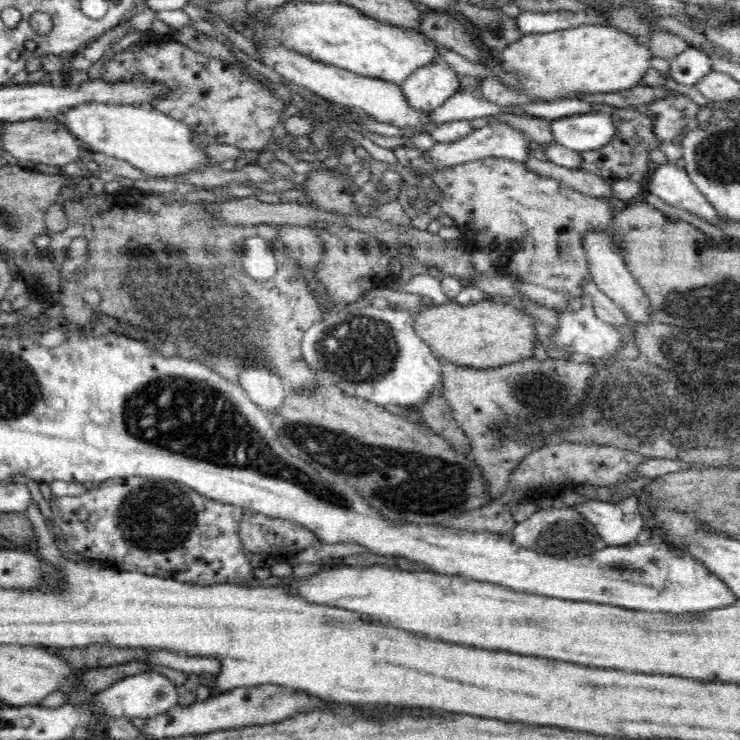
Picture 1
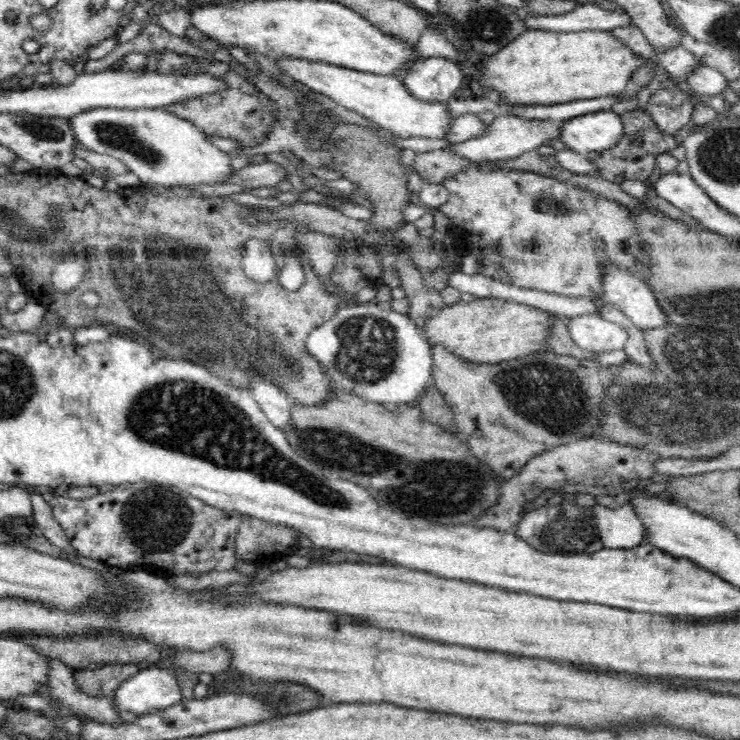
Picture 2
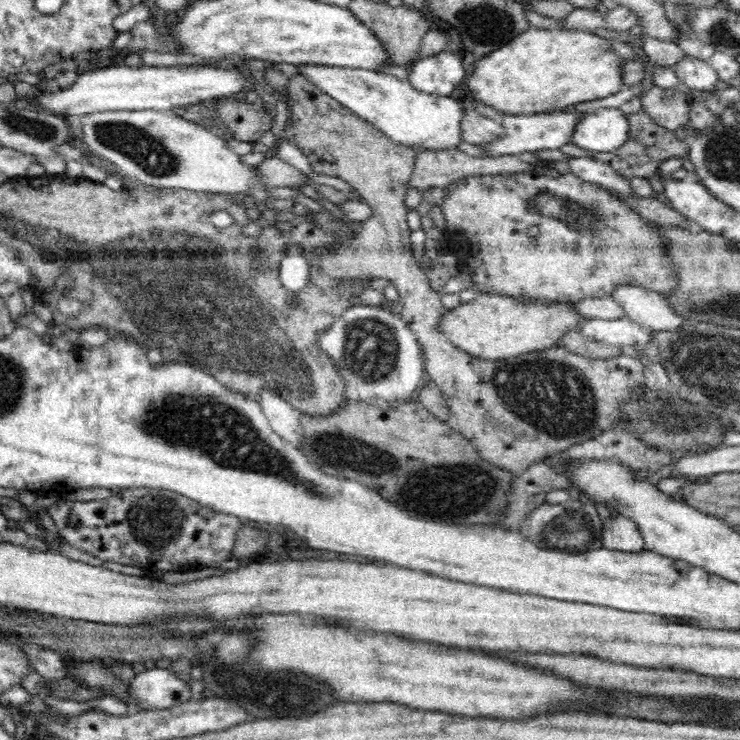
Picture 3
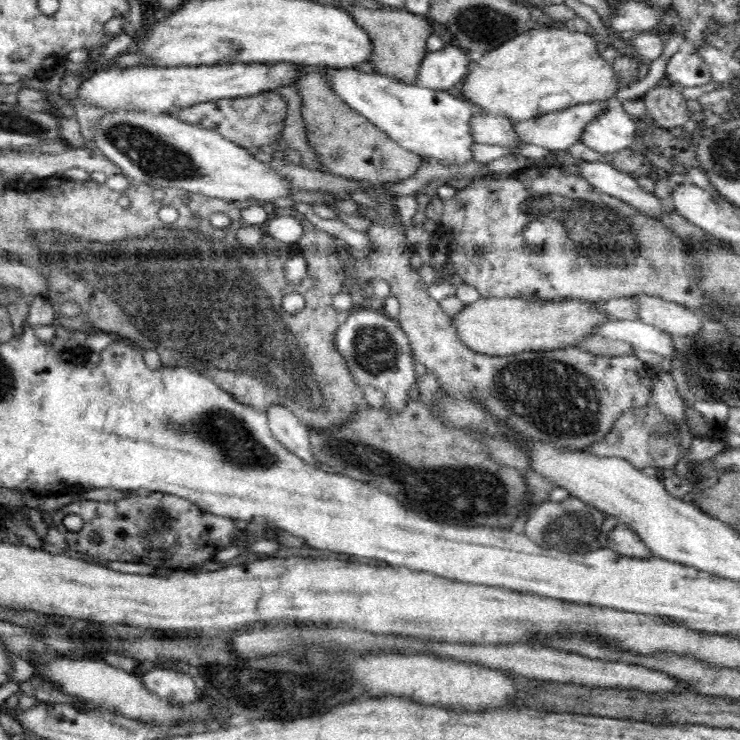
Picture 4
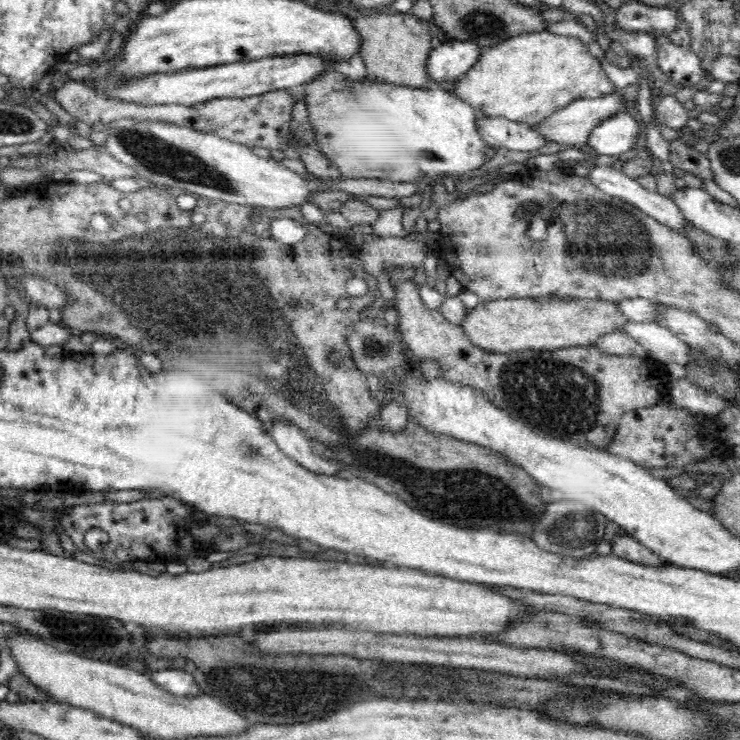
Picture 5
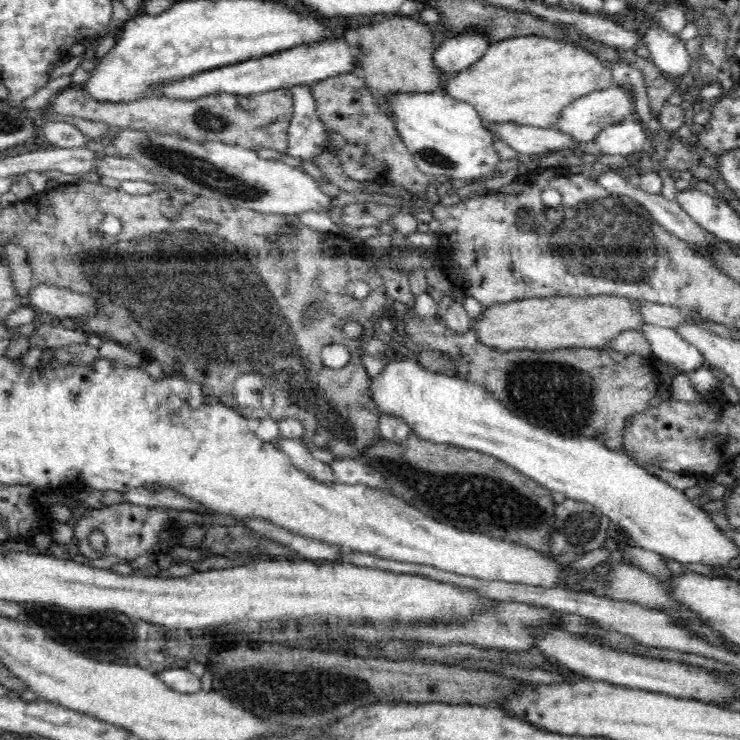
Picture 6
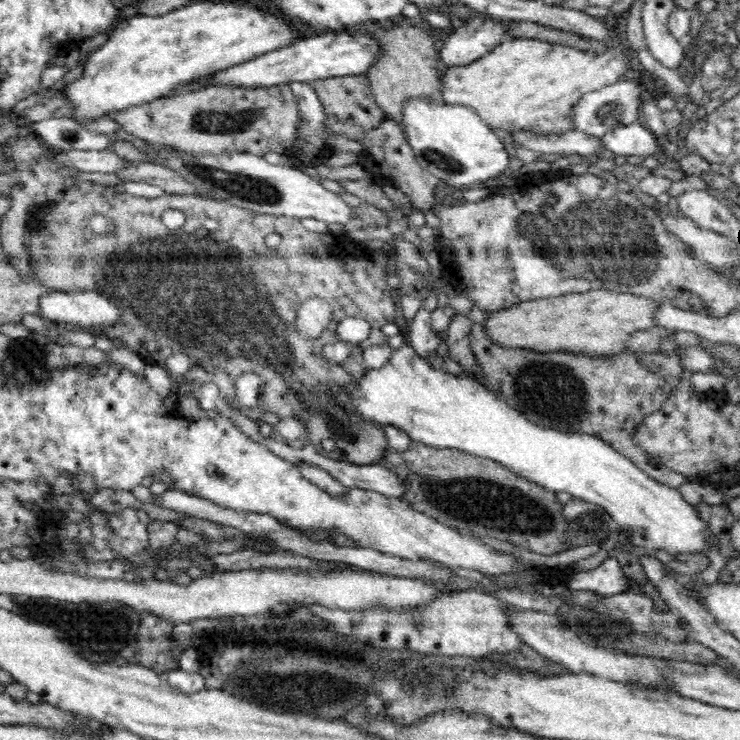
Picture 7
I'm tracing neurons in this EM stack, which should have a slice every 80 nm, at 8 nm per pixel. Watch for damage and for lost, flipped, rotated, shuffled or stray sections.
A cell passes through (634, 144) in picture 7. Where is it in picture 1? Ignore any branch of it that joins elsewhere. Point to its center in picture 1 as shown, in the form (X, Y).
(581, 133)

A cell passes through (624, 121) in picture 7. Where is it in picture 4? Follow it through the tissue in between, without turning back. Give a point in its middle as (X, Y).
(558, 130)

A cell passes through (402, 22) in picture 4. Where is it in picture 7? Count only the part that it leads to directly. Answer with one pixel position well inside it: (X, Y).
(410, 68)

